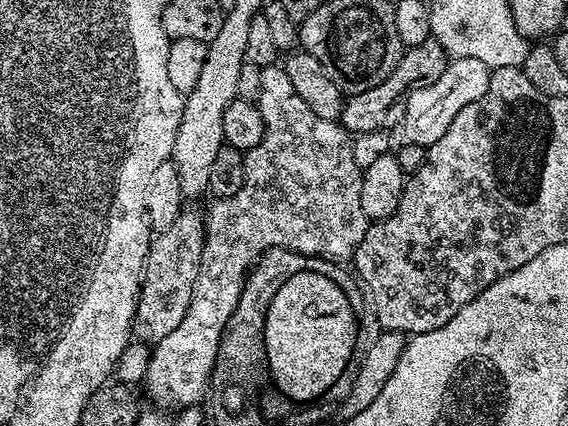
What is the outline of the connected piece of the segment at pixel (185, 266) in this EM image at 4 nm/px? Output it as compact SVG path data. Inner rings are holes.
M180 211L179 217L173 222L173 226L166 228L152 239L151 248L147 252L147 260L143 264L143 282L139 285L139 301L135 307L135 323L133 336L136 341L148 340L148 345L159 343L165 334L177 330L181 318L185 318L185 310L189 310L189 302L195 293L197 274L201 266L201 254L203 253L203 238L205 235L205 220L202 215L195 212Z

